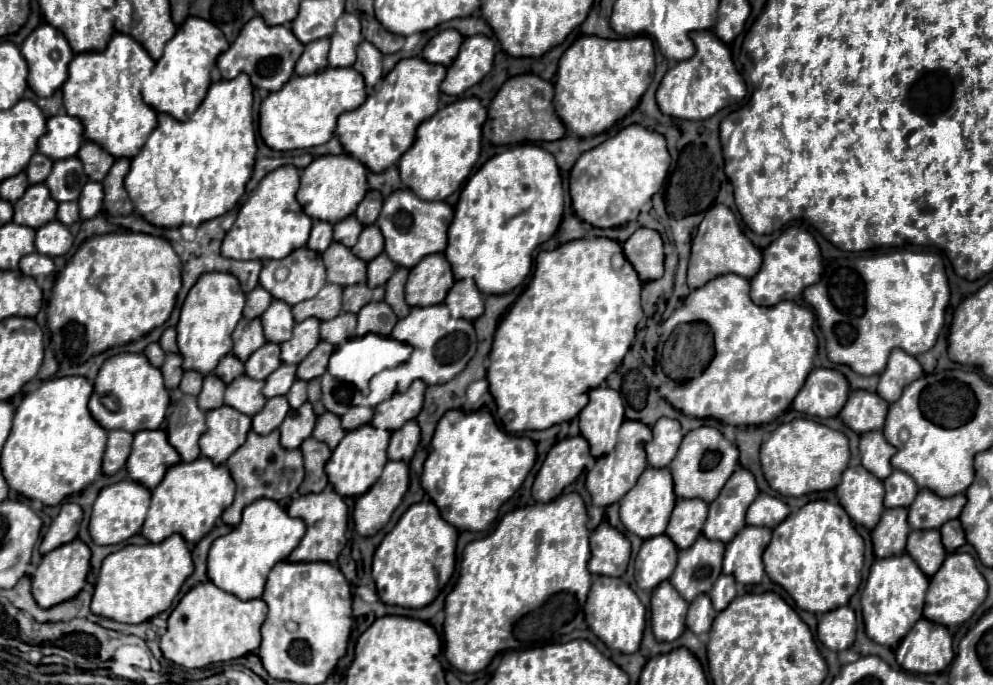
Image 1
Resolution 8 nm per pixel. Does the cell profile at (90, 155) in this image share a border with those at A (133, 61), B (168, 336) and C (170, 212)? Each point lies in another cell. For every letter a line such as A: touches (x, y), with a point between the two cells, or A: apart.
A: touches (102, 146)
B: apart
C: apart

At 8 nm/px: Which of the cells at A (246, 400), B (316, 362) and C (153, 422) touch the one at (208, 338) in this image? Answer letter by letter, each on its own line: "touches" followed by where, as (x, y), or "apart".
A: apart
B: apart
C: apart

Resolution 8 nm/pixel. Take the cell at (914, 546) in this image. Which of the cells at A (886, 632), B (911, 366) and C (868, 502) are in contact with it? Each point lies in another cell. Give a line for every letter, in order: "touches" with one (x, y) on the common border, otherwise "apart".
A: touches (917, 564)
B: apart
C: apart

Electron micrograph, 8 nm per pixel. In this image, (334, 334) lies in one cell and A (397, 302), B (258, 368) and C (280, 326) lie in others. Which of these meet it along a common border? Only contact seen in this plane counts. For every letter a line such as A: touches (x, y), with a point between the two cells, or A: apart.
A: apart
B: apart
C: apart

